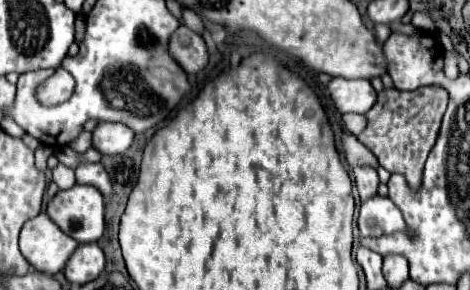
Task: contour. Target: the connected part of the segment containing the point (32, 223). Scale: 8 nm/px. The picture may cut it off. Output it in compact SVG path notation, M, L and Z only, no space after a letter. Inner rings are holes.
M42 211L26 221L20 231L20 251L42 273L58 273L78 247L78 241L64 235L64 231Z

